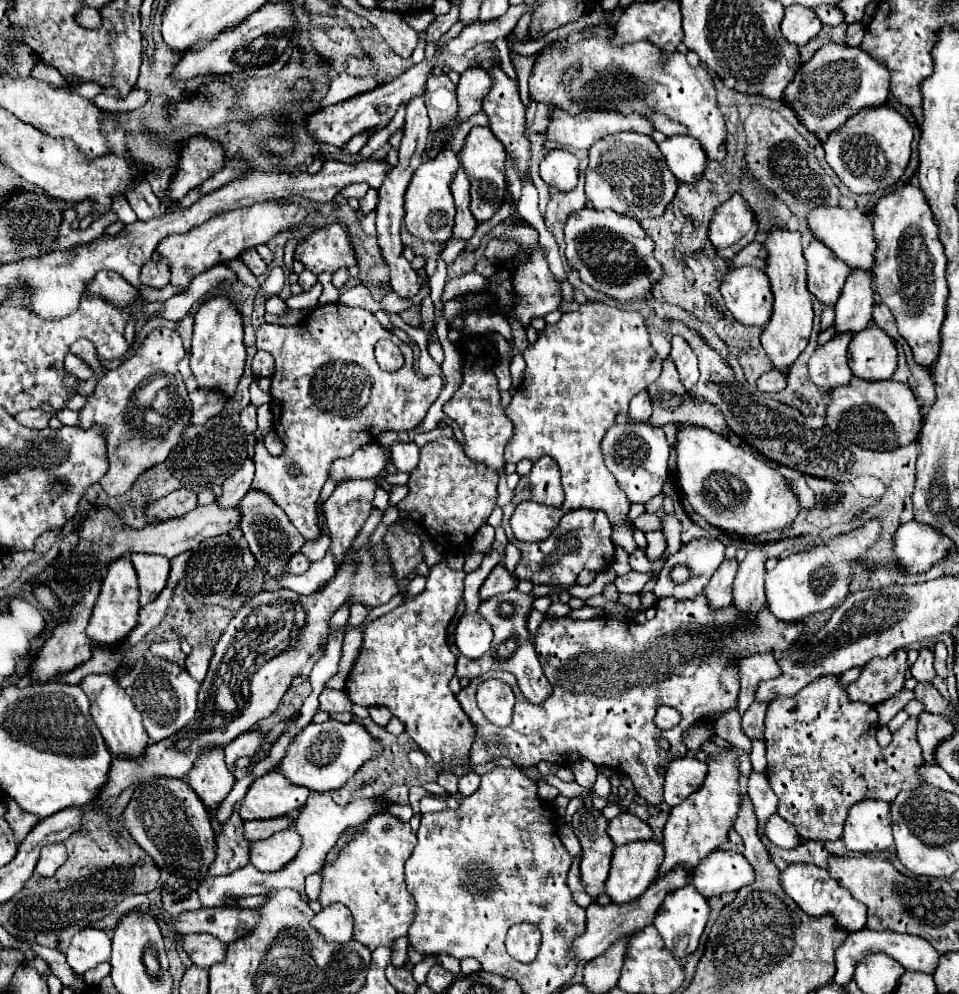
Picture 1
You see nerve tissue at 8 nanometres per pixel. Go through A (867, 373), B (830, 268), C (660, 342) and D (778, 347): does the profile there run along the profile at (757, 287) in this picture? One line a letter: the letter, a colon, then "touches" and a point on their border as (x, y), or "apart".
A: apart
B: apart
C: apart
D: touches (772, 295)

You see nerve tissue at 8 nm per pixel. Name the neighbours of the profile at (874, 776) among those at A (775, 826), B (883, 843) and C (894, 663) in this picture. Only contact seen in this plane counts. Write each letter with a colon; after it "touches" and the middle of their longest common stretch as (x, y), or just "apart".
A: touches (790, 823)
B: touches (854, 804)
C: touches (866, 703)

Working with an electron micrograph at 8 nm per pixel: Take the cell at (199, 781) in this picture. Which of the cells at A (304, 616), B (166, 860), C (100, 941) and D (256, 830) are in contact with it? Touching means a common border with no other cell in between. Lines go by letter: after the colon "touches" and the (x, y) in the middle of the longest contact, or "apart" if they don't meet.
A: touches (201, 756)
B: touches (197, 796)
C: apart
D: apart

